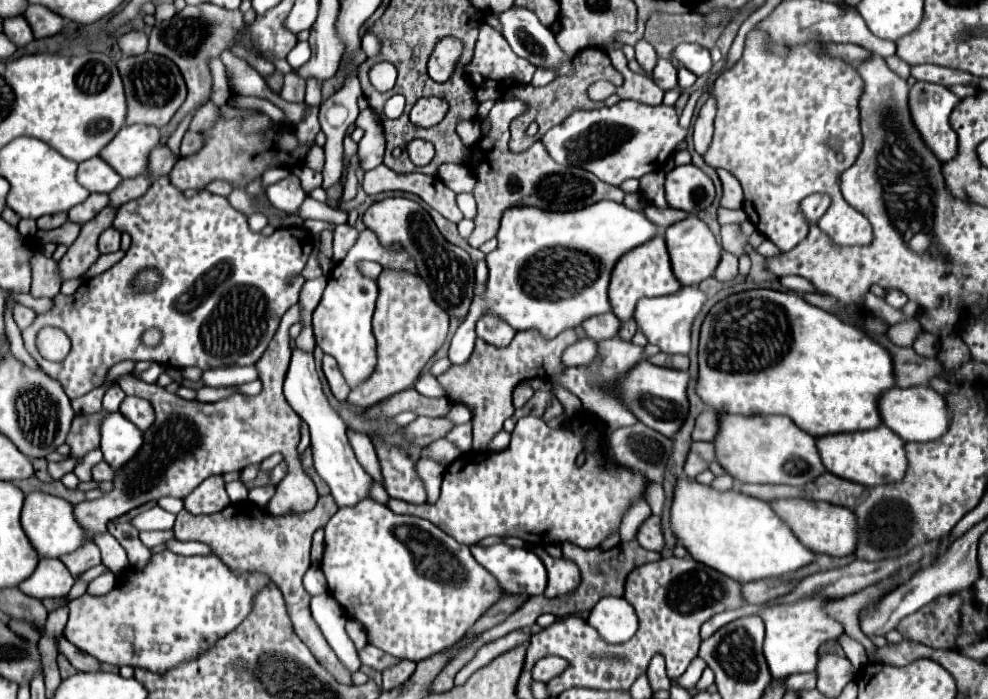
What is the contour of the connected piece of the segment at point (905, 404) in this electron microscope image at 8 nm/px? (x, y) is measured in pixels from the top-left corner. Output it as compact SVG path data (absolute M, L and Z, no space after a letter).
M894 388L882 400L882 422L906 442L930 442L942 438L952 422L952 412L942 394L932 388Z

